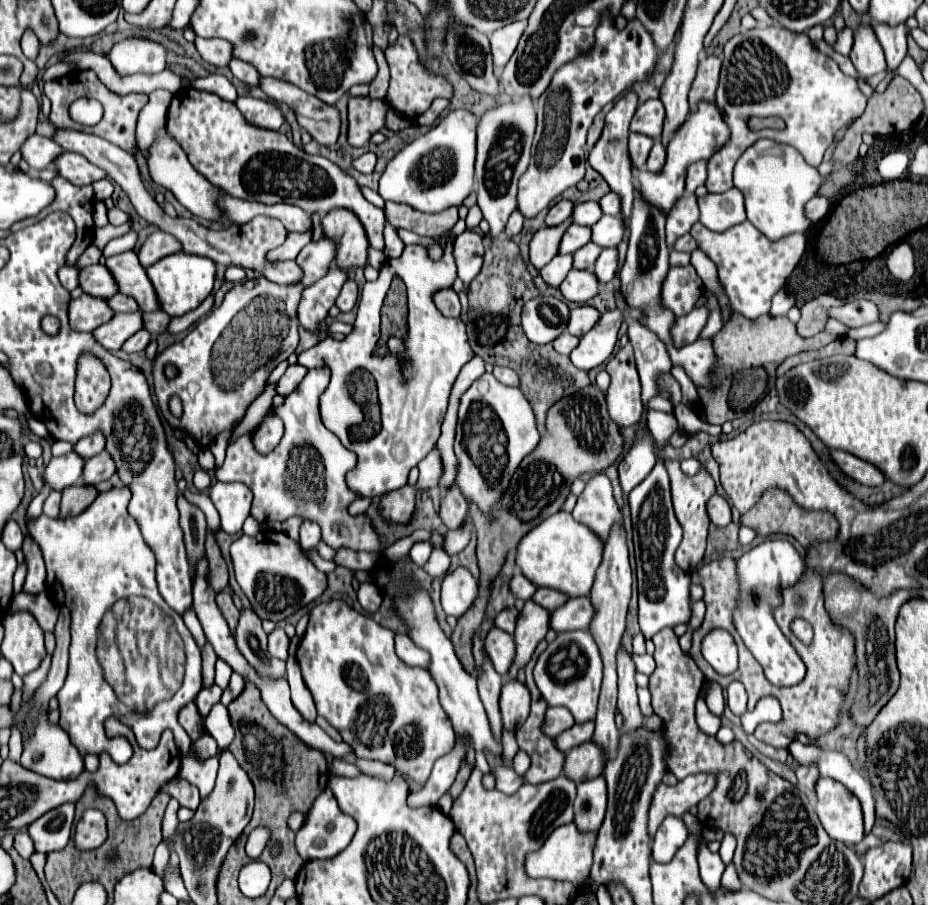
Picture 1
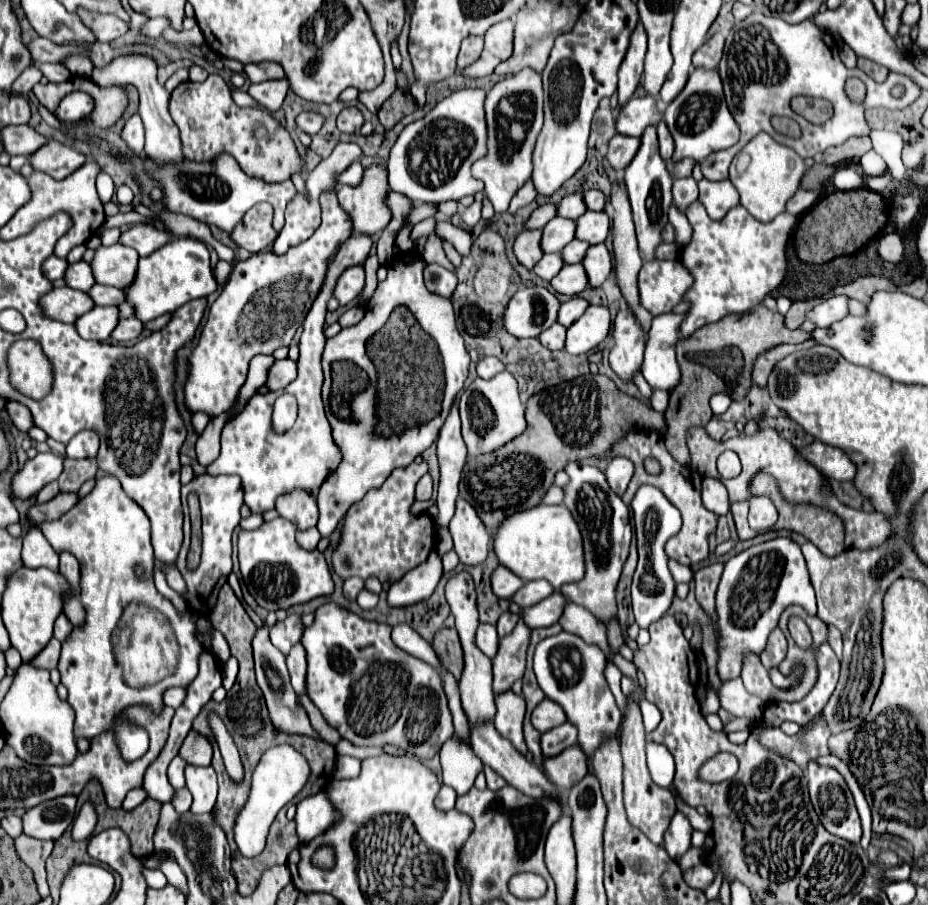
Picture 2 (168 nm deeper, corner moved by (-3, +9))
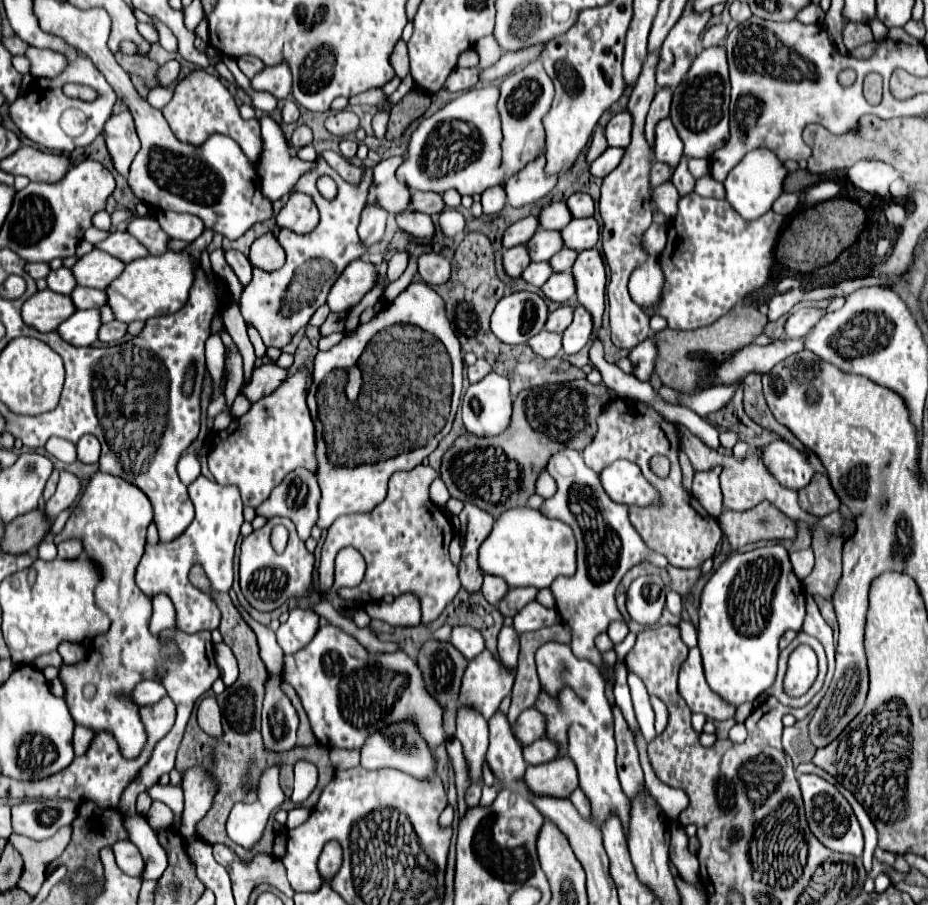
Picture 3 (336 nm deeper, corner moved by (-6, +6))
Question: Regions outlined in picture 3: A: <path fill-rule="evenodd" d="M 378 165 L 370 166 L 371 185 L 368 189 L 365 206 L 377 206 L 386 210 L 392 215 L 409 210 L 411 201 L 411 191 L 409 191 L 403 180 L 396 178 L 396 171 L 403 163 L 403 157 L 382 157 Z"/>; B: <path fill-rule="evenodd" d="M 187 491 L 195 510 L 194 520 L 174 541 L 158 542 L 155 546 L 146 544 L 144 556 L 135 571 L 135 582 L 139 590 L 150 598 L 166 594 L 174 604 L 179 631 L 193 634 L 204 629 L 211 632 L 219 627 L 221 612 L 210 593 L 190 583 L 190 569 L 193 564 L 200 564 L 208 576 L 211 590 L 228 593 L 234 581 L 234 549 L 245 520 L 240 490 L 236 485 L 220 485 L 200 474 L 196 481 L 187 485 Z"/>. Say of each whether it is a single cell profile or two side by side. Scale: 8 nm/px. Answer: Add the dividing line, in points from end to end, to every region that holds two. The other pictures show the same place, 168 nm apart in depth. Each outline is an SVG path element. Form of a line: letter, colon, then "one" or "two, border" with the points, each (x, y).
A: one
B: one

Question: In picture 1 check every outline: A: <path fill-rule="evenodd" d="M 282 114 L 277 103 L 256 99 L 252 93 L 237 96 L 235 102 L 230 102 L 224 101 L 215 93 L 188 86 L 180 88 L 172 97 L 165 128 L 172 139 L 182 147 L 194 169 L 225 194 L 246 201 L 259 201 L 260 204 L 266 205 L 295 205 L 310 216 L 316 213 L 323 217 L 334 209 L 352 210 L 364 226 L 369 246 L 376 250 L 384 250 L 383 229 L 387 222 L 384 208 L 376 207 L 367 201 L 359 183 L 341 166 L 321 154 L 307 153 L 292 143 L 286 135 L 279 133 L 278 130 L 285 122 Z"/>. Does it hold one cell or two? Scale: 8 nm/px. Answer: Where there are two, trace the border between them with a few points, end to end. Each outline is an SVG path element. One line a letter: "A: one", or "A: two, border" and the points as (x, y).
A: two, border (235, 102), (235, 107), (248, 122), (260, 128), (277, 131)

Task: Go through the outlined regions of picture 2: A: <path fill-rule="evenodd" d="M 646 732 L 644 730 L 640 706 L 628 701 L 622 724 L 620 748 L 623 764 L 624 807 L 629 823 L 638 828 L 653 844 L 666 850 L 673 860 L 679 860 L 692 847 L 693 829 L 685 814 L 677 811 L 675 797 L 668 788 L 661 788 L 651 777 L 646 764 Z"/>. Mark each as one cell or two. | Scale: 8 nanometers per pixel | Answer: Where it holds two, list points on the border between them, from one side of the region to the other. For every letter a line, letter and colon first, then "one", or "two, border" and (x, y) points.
A: two, border (676, 810), (664, 831), (662, 845)

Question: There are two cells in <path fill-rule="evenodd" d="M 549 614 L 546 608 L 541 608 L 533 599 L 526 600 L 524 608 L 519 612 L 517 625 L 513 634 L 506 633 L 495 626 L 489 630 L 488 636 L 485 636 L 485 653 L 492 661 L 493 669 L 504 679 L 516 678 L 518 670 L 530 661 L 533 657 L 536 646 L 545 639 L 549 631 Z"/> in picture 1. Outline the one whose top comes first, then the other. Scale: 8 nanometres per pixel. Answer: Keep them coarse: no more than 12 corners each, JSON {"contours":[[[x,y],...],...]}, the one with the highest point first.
{"contours":[[[526,600],[513,633],[507,679],[533,657],[549,631],[551,611]],[[493,626],[484,651],[507,679],[516,654],[513,634]]]}

